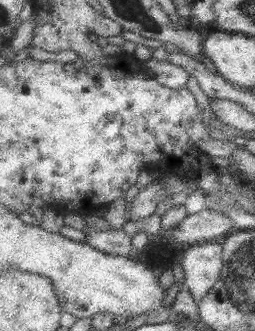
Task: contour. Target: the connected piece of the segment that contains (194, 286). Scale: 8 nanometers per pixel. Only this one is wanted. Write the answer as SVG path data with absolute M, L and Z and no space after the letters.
M210 241L188 247L181 260L184 285L195 302L210 294L224 270L223 244Z

